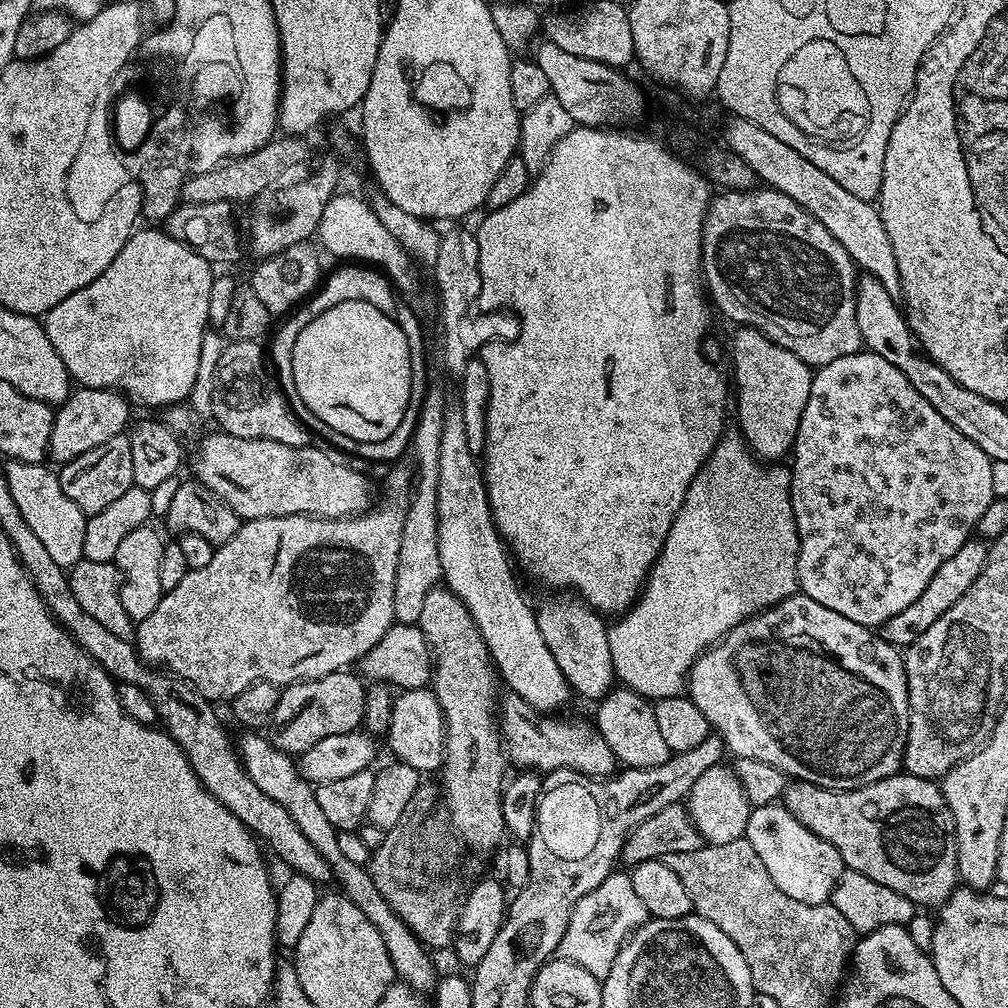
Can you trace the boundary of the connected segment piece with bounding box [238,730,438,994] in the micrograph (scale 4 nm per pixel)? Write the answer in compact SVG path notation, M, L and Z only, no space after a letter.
M248 730L243 735L244 737L238 740L238 751L244 762L245 772L250 774L250 778L254 778L254 786L258 786L258 790L262 790L266 798L274 798L278 806L285 807L294 822L298 822L302 834L306 834L314 848L326 858L333 877L337 881L340 879L339 891L347 896L350 902L354 902L354 906L358 906L358 910L362 910L362 914L366 914L366 918L370 918L370 922L382 934L397 977L418 992L431 993L438 979L436 964L432 961L433 953L408 929L406 922L388 905L386 898L378 894L378 886L374 886L371 871L363 864L350 862L350 858L342 854L342 849L338 847L336 828L330 826L325 812L319 808L315 787L302 775L297 761L289 753L275 748L267 735L259 731Z

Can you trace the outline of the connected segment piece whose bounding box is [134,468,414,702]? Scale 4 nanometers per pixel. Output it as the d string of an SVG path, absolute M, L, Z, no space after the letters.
M396 468L384 480L384 501L380 505L377 503L369 507L367 512L361 512L358 516L345 516L342 520L324 520L320 516L275 516L243 521L238 534L234 534L234 538L217 547L214 558L210 558L207 566L202 566L202 570L190 568L186 578L182 578L182 582L178 582L174 590L161 596L158 606L154 606L154 614L146 614L146 618L135 625L134 643L141 658L147 664L179 676L213 702L231 702L235 696L242 694L242 690L246 690L257 680L287 686L300 680L317 680L331 672L342 672L355 665L377 644L382 634L386 634L386 630L392 628L396 620L394 574L398 574L398 546L402 546L402 526L406 526L408 501L413 487L413 473L409 469L407 472L404 468Z

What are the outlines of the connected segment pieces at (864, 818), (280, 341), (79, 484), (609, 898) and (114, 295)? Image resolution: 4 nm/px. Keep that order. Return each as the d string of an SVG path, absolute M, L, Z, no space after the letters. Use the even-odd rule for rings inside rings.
M901 771L894 776L887 776L878 782L867 784L861 788L855 788L854 790L834 790L833 788L823 788L817 784L811 784L805 780L798 780L789 783L788 789L785 790L783 794L782 803L785 808L790 810L790 814L794 814L794 818L798 818L798 822L802 822L811 832L818 834L818 838L830 842L830 846L834 846L840 851L840 856L844 859L845 869L857 872L858 874L866 874L866 878L874 878L874 882L878 882L878 886L890 886L890 890L894 890L906 898L910 898L910 902L914 905L923 906L923 904L925 904L926 907L933 907L932 909L935 909L937 906L947 902L952 891L958 887L954 814L950 814L950 806L944 797L943 787L941 787L937 781L911 776L911 774L906 771Z
M344 262L339 266L341 268L336 268L329 276L327 273L323 277L322 283L317 287L316 291L283 321L285 324L280 329L278 329L279 327L275 329L275 332L277 331L276 337L274 337L275 332L271 337L271 340L273 340L272 352L270 348L270 360L274 365L275 375L280 381L280 387L284 389L284 393L288 396L288 405L294 410L303 409L304 400L299 396L298 386L294 382L292 351L294 350L294 342L298 342L298 334L302 334L306 322L314 322L314 318L318 318L318 314L322 314L322 310L330 310L330 306L338 306L338 302L370 302L370 306L378 306L378 310L382 310L387 316L395 317L397 315L398 296L390 296L390 290L394 285L383 271L363 262ZM378 288L386 290L386 294L388 294L386 302L388 304L378 302Z
M121 434L102 442L102 446L94 446L94 450L86 450L86 454L78 454L68 464L59 469L60 485L66 498L82 510L85 517L98 514L98 510L106 510L110 502L116 501L121 494L126 494L134 486L134 465L130 454L130 435Z
M613 871L602 886L590 890L574 906L570 914L570 926L566 926L566 934L560 943L559 955L563 959L582 966L582 970L590 970L596 979L603 981L610 974L610 966L614 958L618 958L620 946L649 919L646 906L638 899L638 893L634 890L634 882L631 875Z
M141 227L139 230L133 231L126 246L122 246L122 250L118 250L114 262L110 262L110 266L106 266L106 270L102 274L98 274L98 278L94 278L94 282L82 286L82 290L74 290L74 294L70 294L70 298L62 298L62 302L58 302L58 306L43 313L42 323L46 330L46 338L50 338L50 346L54 346L54 350L58 350L58 358L62 358L69 377L77 385L86 388L110 388L125 394L133 405L145 404L148 408L164 410L169 406L176 406L187 401L191 391L194 390L195 379L198 376L198 360L202 349L202 340L209 327L210 286L212 285L214 268L213 265L204 261L191 246L175 240L167 230L160 229L159 232L156 229L159 227L144 227L148 228L142 229L143 227Z

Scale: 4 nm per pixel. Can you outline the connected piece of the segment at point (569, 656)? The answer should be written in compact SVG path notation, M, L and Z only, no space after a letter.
M568 590L548 594L535 613L538 630L542 630L542 638L546 638L546 646L550 646L550 654L554 654L554 662L558 662L558 670L562 670L568 687L577 697L599 702L617 683L605 617Z

